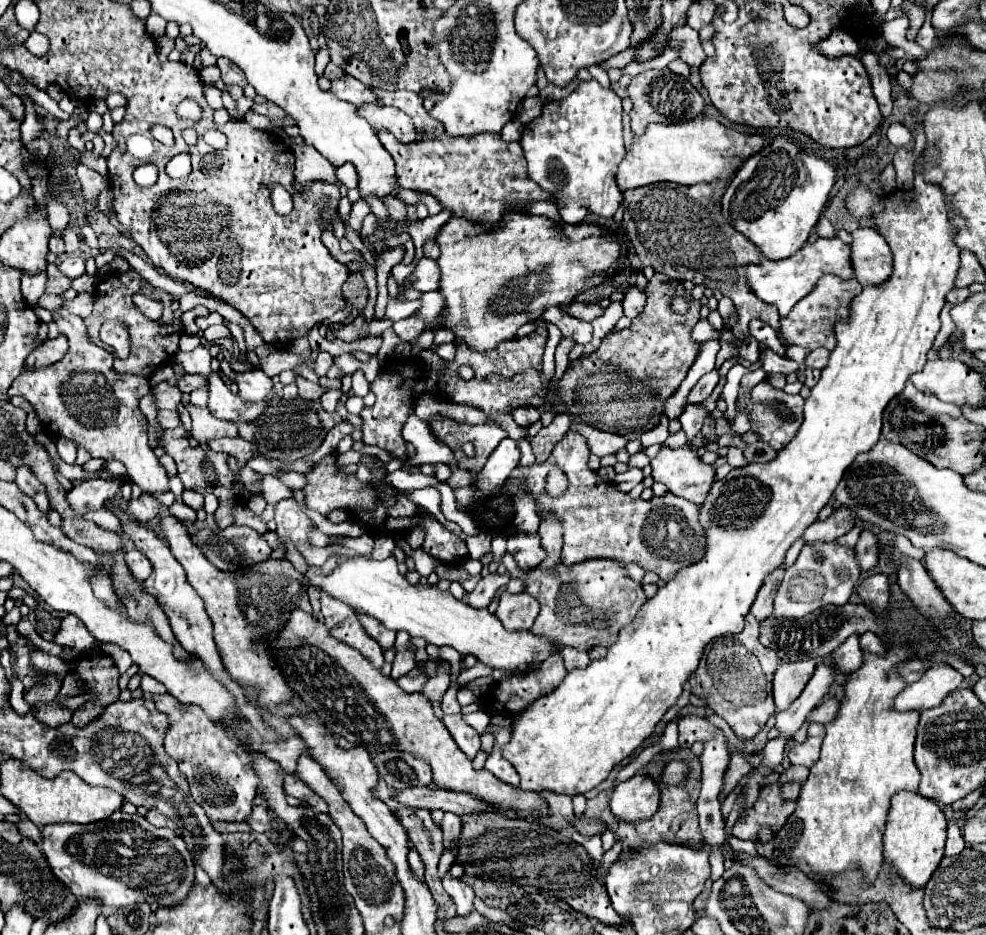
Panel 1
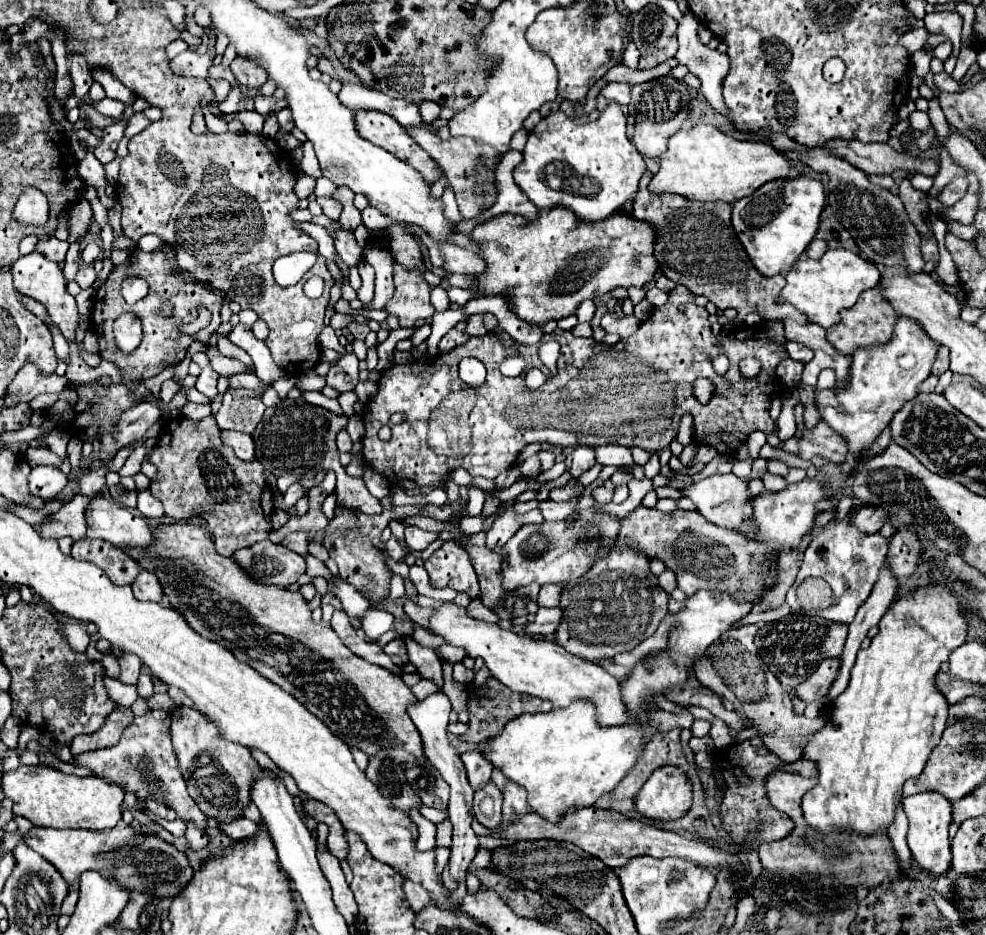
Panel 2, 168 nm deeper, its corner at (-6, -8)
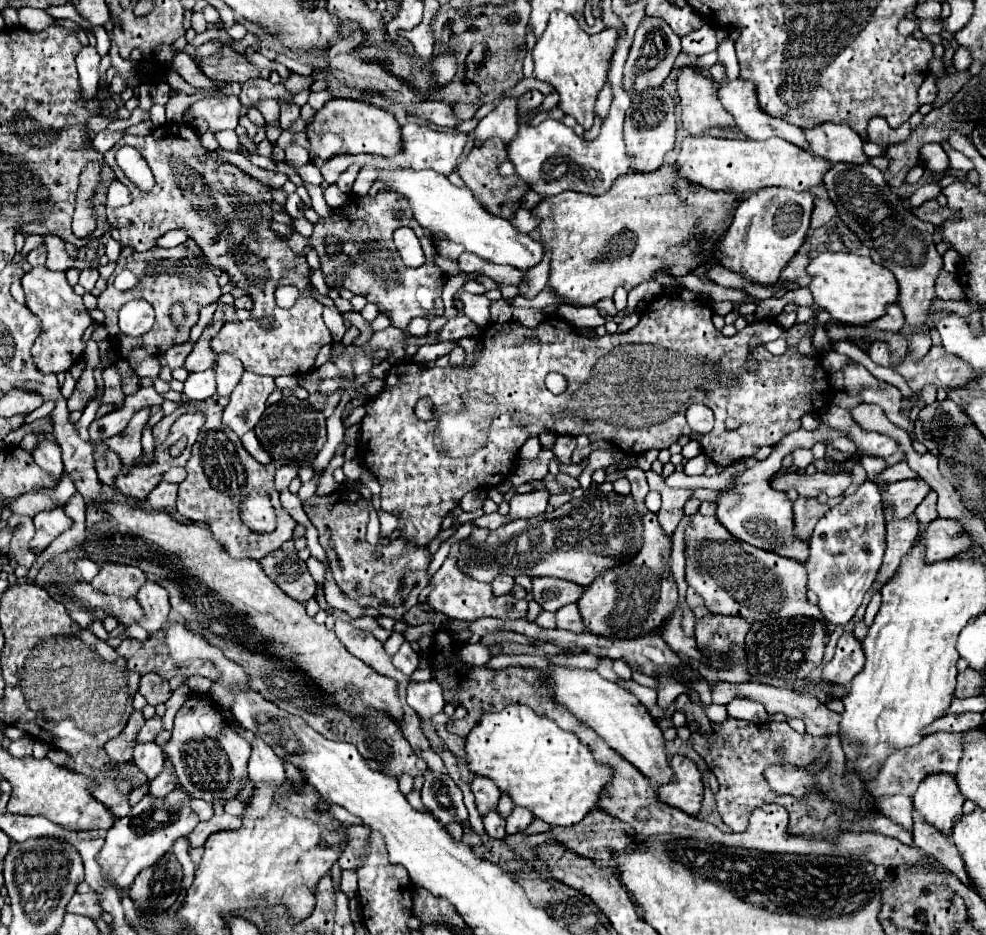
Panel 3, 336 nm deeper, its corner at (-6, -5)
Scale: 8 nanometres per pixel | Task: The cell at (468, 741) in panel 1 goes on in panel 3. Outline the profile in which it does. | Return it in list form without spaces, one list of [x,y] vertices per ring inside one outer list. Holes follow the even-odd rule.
[[[476,776],[472,780],[472,792],[474,792],[476,808],[478,808],[480,816],[486,816],[488,812],[496,810],[498,800],[500,800],[500,790],[498,790],[498,786],[490,778]]]

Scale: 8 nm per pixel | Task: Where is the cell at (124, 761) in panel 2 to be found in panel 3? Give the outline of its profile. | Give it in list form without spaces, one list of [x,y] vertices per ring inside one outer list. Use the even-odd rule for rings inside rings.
[[[154,716],[152,720],[146,720],[142,730],[138,732],[138,744],[140,742],[152,742],[160,732],[162,732],[162,718]]]

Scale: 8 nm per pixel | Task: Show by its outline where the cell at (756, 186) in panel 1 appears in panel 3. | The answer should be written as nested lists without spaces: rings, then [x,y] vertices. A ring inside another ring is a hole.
[[[764,188],[750,194],[750,198],[736,208],[734,220],[722,240],[722,254],[718,254],[718,262],[760,286],[776,284],[782,268],[804,242],[812,206],[814,196],[810,192],[794,192],[790,188]]]

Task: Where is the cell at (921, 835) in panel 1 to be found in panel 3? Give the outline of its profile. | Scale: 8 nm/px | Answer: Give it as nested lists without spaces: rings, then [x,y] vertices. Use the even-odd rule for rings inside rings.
[[[928,774],[914,794],[914,810],[918,810],[926,822],[942,830],[942,834],[950,834],[954,824],[962,818],[964,800],[956,778],[950,778],[950,774]]]

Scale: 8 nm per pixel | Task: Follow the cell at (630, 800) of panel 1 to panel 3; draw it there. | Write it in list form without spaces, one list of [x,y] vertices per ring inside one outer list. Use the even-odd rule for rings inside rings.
[[[674,756],[670,766],[676,774],[676,782],[668,782],[658,786],[658,796],[662,802],[668,802],[674,808],[684,810],[690,816],[696,816],[700,810],[704,784],[702,772],[698,766],[686,756]]]

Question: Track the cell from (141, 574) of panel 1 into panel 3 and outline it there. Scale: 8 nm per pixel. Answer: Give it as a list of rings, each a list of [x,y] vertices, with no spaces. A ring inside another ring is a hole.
[[[146,582],[138,592],[138,604],[142,606],[142,610],[146,614],[146,618],[142,618],[142,622],[140,622],[140,626],[144,630],[148,630],[150,634],[158,632],[170,614],[168,592],[154,582]]]

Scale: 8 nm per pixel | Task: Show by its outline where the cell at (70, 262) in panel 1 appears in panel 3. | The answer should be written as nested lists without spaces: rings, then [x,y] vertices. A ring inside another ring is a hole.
[[[86,268],[86,270],[82,270],[82,274],[80,274],[80,286],[84,286],[86,292],[90,292],[90,290],[94,288],[94,284],[96,284],[98,278],[100,278],[100,274],[98,274],[96,268]]]

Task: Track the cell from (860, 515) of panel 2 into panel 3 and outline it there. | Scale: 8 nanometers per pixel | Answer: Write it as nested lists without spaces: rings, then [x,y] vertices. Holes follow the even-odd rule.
[[[922,478],[916,480],[902,480],[902,482],[894,482],[888,486],[888,492],[882,494],[884,504],[892,506],[892,514],[898,518],[908,518],[916,506],[928,496],[930,492],[930,484],[924,482]]]

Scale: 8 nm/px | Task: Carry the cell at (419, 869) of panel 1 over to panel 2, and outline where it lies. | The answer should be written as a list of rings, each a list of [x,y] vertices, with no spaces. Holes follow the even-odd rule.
[[[412,811],[412,821],[418,825],[418,851],[428,851],[436,847],[436,825],[420,815],[420,811]]]

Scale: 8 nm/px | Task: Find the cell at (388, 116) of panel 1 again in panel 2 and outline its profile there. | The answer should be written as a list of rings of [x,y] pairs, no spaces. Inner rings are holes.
[[[424,125],[406,127],[406,133],[442,167],[442,171],[446,173],[446,179],[448,179],[450,187],[452,187],[454,193],[456,193],[458,207],[460,207],[460,213],[464,215],[464,219],[476,217],[480,211],[488,209],[488,207],[496,201],[496,189],[494,189],[492,185],[488,187],[486,199],[476,197],[474,191],[472,191],[472,187],[474,187],[474,165],[476,165],[478,161],[484,161],[484,165],[494,165],[494,163],[498,161],[498,157],[502,157],[496,149],[492,149],[490,145],[478,145],[478,143],[474,143],[470,137],[450,137],[450,141],[442,141],[442,139],[438,139],[432,131],[428,131]]]

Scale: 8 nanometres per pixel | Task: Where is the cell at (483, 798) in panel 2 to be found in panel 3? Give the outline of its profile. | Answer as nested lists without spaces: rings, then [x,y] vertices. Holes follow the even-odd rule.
[[[490,812],[488,816],[484,816],[484,828],[486,828],[486,834],[490,838],[496,838],[496,840],[504,840],[506,838],[504,820],[500,818],[498,812]]]

